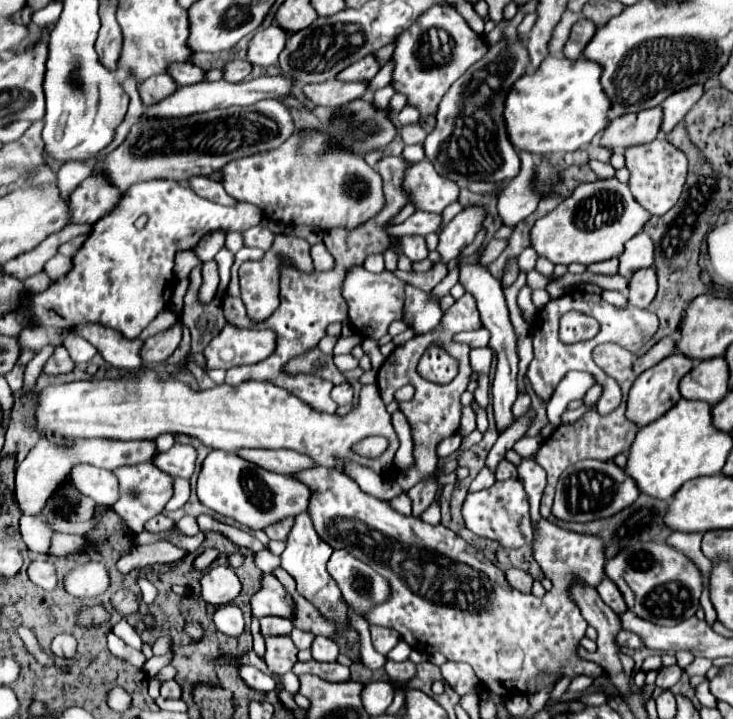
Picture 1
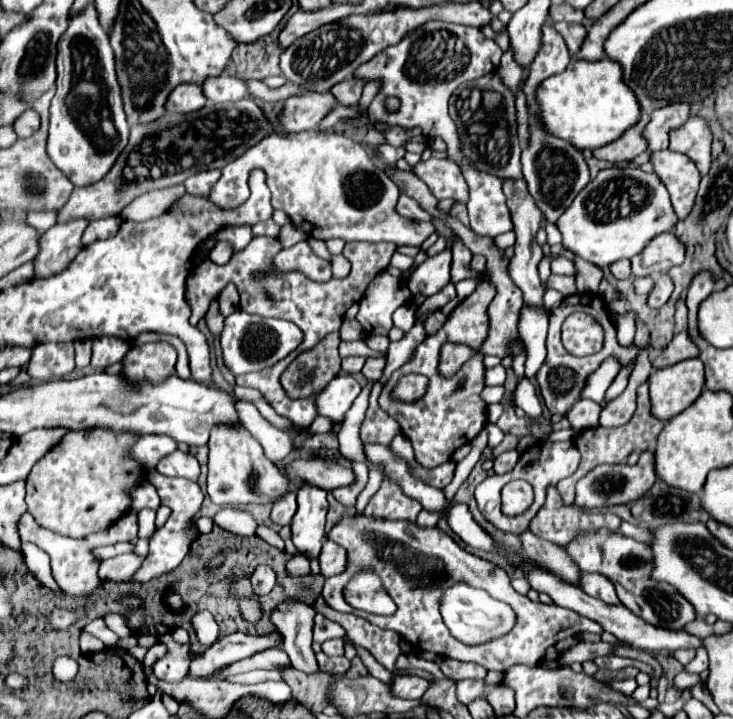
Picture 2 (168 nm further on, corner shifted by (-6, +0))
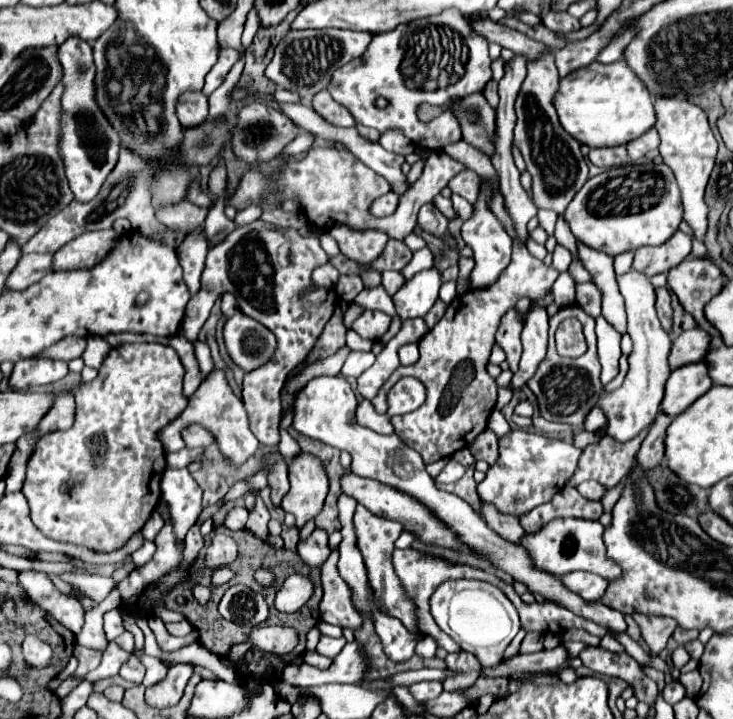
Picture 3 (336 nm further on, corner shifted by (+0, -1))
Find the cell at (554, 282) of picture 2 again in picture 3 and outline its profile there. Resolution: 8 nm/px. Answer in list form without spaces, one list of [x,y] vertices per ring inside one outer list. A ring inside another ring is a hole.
[[[463,139],[457,141],[455,145],[447,145],[443,149],[447,155],[453,159],[459,159],[461,163],[467,163],[469,169],[473,169],[489,187],[491,187],[491,199],[489,199],[489,209],[491,213],[499,219],[499,223],[505,227],[505,231],[513,239],[513,259],[509,267],[503,271],[503,275],[497,279],[493,287],[487,287],[483,291],[469,289],[463,295],[457,295],[455,301],[447,307],[443,319],[427,331],[427,335],[419,341],[419,361],[415,365],[399,365],[391,379],[383,385],[383,391],[373,399],[373,407],[377,413],[385,413],[385,397],[389,389],[401,379],[401,377],[415,377],[425,385],[427,399],[425,403],[415,409],[413,413],[407,415],[395,415],[391,417],[391,423],[397,431],[397,437],[415,449],[425,465],[433,463],[437,459],[451,457],[455,451],[467,447],[485,427],[487,427],[487,417],[491,415],[495,401],[497,401],[497,383],[495,379],[487,373],[487,363],[491,355],[491,347],[495,345],[495,333],[499,327],[501,317],[515,307],[515,303],[521,297],[531,297],[541,299],[555,283],[559,277],[559,271],[553,267],[543,265],[543,261],[535,259],[523,243],[519,243],[515,225],[511,225],[511,217],[507,213],[507,207],[503,203],[503,195],[499,191],[499,175],[495,167],[491,165],[491,159],[479,151],[477,147],[471,147]]]

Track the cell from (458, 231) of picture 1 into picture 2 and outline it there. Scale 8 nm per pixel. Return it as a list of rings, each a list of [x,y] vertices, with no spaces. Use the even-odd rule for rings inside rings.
[[[445,248],[437,256],[429,256],[423,264],[415,268],[409,276],[407,286],[413,294],[433,296],[451,280],[451,248]]]

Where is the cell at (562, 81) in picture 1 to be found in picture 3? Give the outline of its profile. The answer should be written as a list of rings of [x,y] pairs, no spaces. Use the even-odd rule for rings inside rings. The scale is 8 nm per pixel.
[[[623,61],[609,65],[591,63],[573,71],[561,81],[555,95],[555,107],[563,129],[589,147],[627,145],[629,141],[641,137],[643,131],[649,131],[657,121],[653,97],[647,85]]]

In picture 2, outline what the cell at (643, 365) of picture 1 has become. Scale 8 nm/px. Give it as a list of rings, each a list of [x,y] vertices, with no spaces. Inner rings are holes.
[[[681,332],[673,336],[673,340],[661,350],[661,354],[651,364],[657,370],[657,368],[665,368],[687,358],[695,358],[695,356],[697,356],[697,346],[691,342],[687,332]]]

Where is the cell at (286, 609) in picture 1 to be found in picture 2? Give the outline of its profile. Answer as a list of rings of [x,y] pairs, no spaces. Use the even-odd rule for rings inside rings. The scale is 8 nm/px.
[[[287,598],[271,610],[271,622],[283,634],[283,650],[289,654],[293,668],[301,672],[317,672],[315,652],[311,650],[315,610],[311,604]]]

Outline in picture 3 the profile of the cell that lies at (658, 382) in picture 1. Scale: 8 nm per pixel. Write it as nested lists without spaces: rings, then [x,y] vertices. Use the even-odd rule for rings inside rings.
[[[689,363],[675,371],[671,371],[665,387],[665,397],[661,403],[661,411],[667,411],[667,415],[679,415],[683,409],[687,409],[695,399],[707,393],[707,389],[713,385],[707,363]]]

